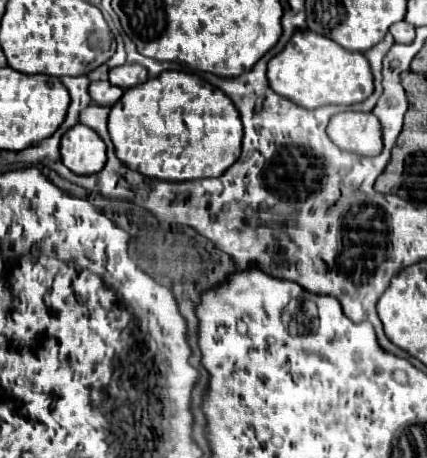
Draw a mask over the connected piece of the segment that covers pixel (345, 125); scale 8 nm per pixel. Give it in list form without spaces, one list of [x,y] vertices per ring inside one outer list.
[[[338,113],[330,119],[328,135],[340,149],[358,155],[378,155],[384,147],[382,125],[374,113]]]

